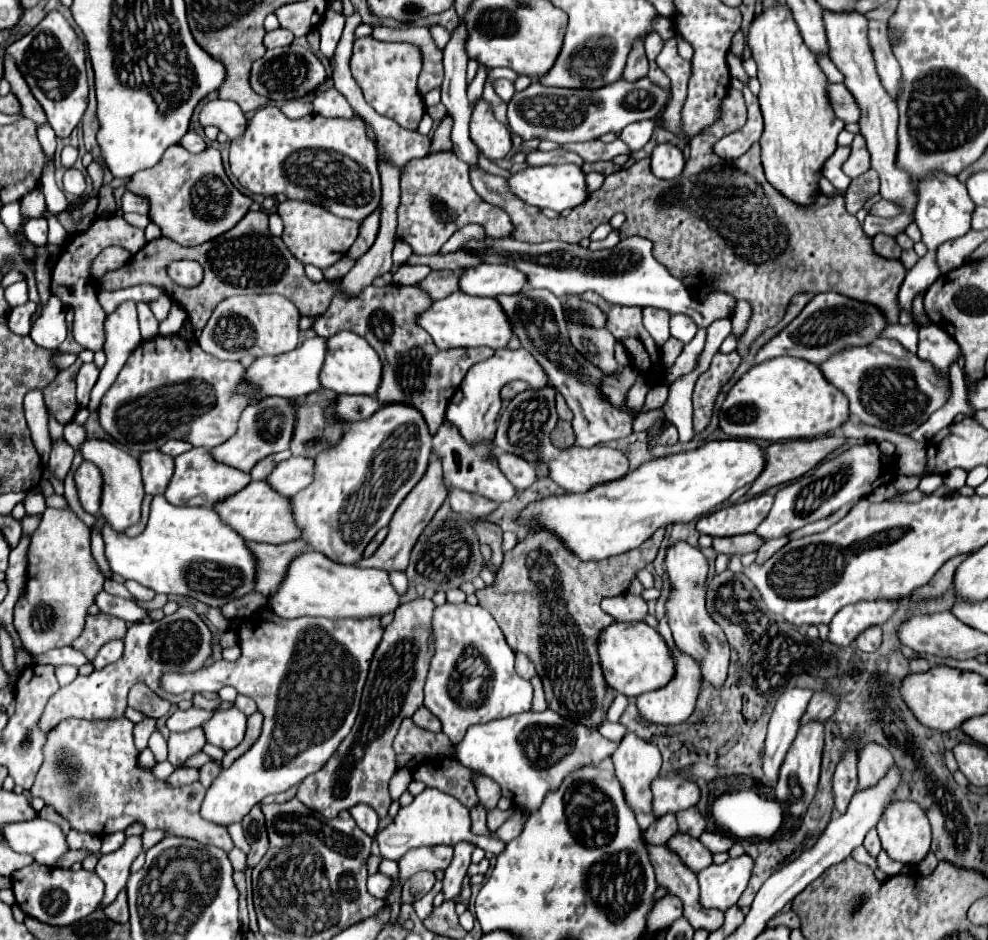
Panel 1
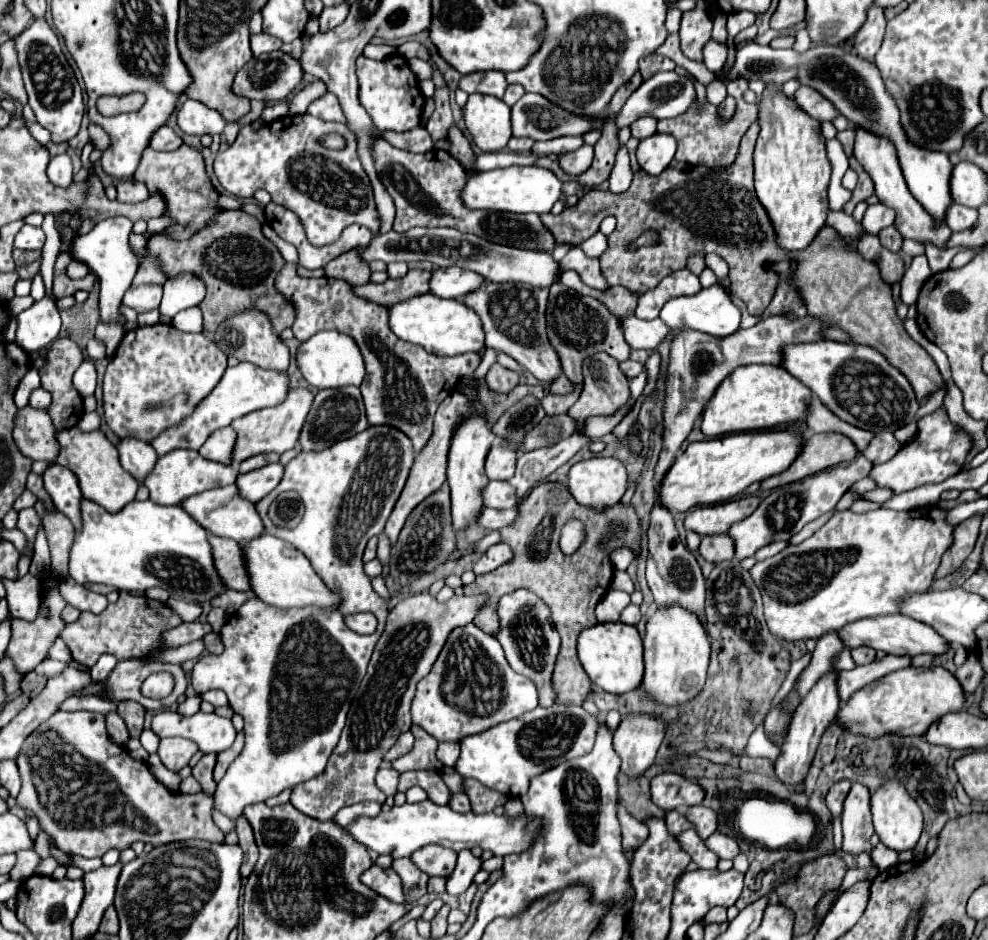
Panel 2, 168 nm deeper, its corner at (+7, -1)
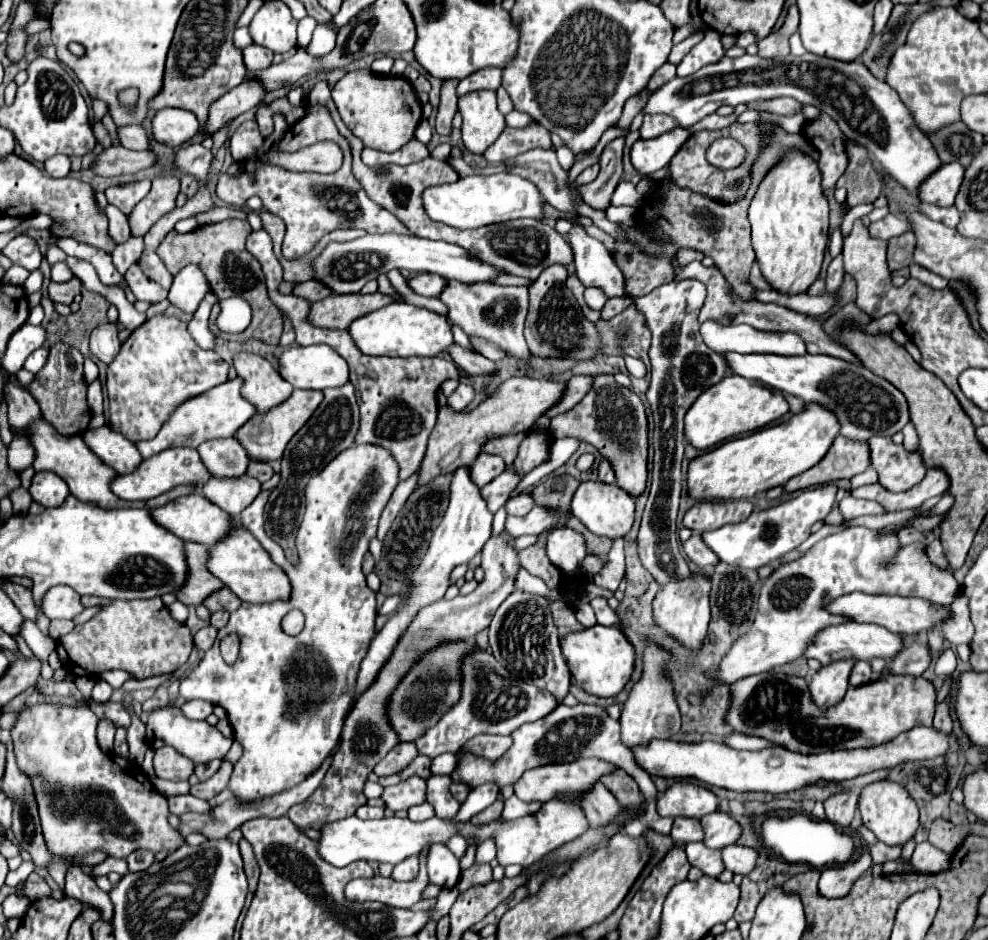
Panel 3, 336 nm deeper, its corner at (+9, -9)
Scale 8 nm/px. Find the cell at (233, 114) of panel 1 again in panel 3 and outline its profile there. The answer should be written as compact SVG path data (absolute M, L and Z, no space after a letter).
M160 110L152 118L152 138L164 146L176 148L186 144L198 132L198 120L192 112Z

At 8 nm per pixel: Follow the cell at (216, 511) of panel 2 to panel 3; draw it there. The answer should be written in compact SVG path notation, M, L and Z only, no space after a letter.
M202 494L180 496L176 500L168 502L166 506L150 510L150 516L158 526L166 528L168 532L178 536L180 540L198 542L198 544L204 544L204 546L212 546L212 544L216 544L216 540L222 540L228 532L226 528L232 526L232 518L224 510L216 508L216 504L212 504L210 500L204 500Z

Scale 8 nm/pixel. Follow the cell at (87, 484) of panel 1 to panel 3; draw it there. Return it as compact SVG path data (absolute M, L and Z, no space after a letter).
M36 472L30 484L30 496L42 506L60 506L68 496L68 486L54 472Z

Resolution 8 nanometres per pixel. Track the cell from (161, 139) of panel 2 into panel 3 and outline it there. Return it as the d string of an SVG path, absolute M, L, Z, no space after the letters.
M120 126L116 128L116 136L124 148L130 150L148 150L148 136L142 126Z

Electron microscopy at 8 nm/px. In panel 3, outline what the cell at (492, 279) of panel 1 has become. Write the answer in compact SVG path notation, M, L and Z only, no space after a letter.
M422 272L414 278L408 278L408 286L420 296L440 296L440 292L444 290L444 278L430 272Z

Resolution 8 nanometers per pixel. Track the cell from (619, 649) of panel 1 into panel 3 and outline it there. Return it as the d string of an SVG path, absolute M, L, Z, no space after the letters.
M596 624L582 632L570 632L560 640L560 648L566 658L572 680L582 690L594 696L616 696L626 686L634 670L634 648L616 626L608 628Z

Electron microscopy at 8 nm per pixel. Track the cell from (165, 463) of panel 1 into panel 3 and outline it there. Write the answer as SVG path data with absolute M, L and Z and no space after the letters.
M110 426L90 428L82 434L82 440L96 456L100 456L104 464L114 468L118 474L130 472L142 460L142 456L136 452L136 446Z

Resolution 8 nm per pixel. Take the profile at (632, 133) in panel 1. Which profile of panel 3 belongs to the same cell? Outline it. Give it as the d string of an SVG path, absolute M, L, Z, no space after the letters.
M646 114L644 122L640 126L640 136L642 138L656 138L656 136L672 132L676 128L680 128L680 124L668 114L650 114L650 116Z

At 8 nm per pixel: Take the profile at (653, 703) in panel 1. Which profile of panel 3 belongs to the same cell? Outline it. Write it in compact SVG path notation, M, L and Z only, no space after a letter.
M692 572L684 580L664 584L654 598L654 620L688 648L700 648L710 622L710 578L702 572Z

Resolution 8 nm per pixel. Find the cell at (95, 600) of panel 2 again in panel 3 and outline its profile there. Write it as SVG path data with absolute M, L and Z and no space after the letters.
M54 586L42 596L42 612L50 620L56 620L56 618L72 620L82 610L84 608L80 604L80 596L76 592L72 592L72 588L68 588L68 586Z

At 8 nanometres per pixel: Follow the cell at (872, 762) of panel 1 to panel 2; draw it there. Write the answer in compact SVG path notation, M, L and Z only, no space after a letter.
M854 782L842 812L842 832L844 832L844 852L870 852L870 836L874 834L872 828L872 812L870 812L870 790L862 782Z

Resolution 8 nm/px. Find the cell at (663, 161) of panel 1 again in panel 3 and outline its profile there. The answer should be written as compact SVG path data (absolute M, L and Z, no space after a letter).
M678 128L676 132L668 132L652 140L636 140L630 150L632 166L644 176L668 166L688 136L686 128Z

